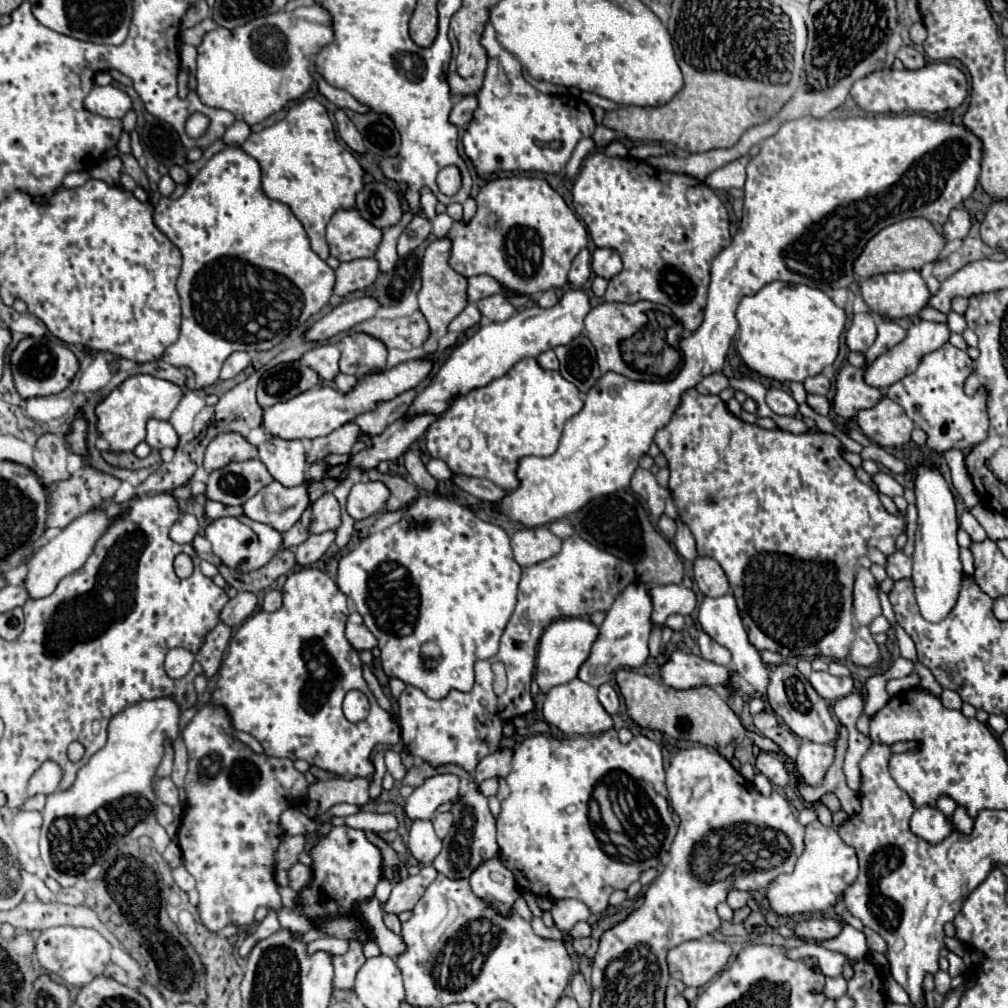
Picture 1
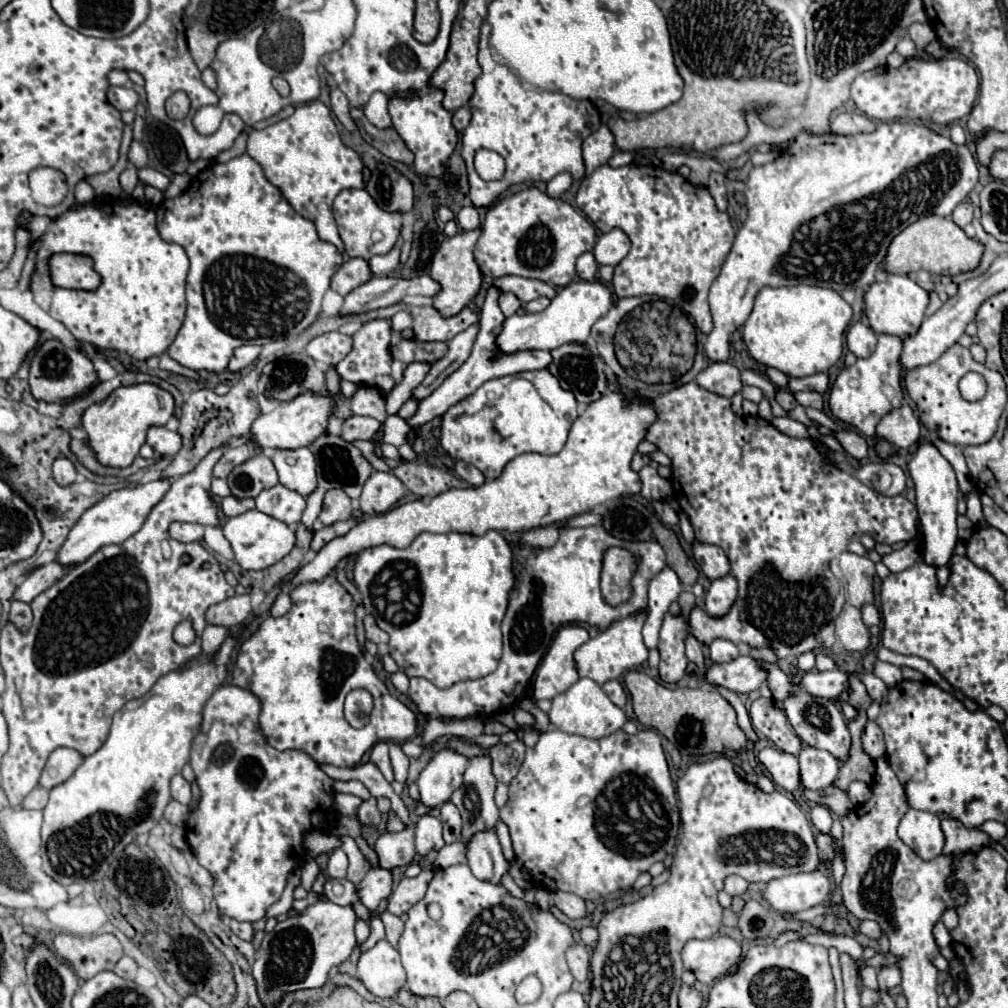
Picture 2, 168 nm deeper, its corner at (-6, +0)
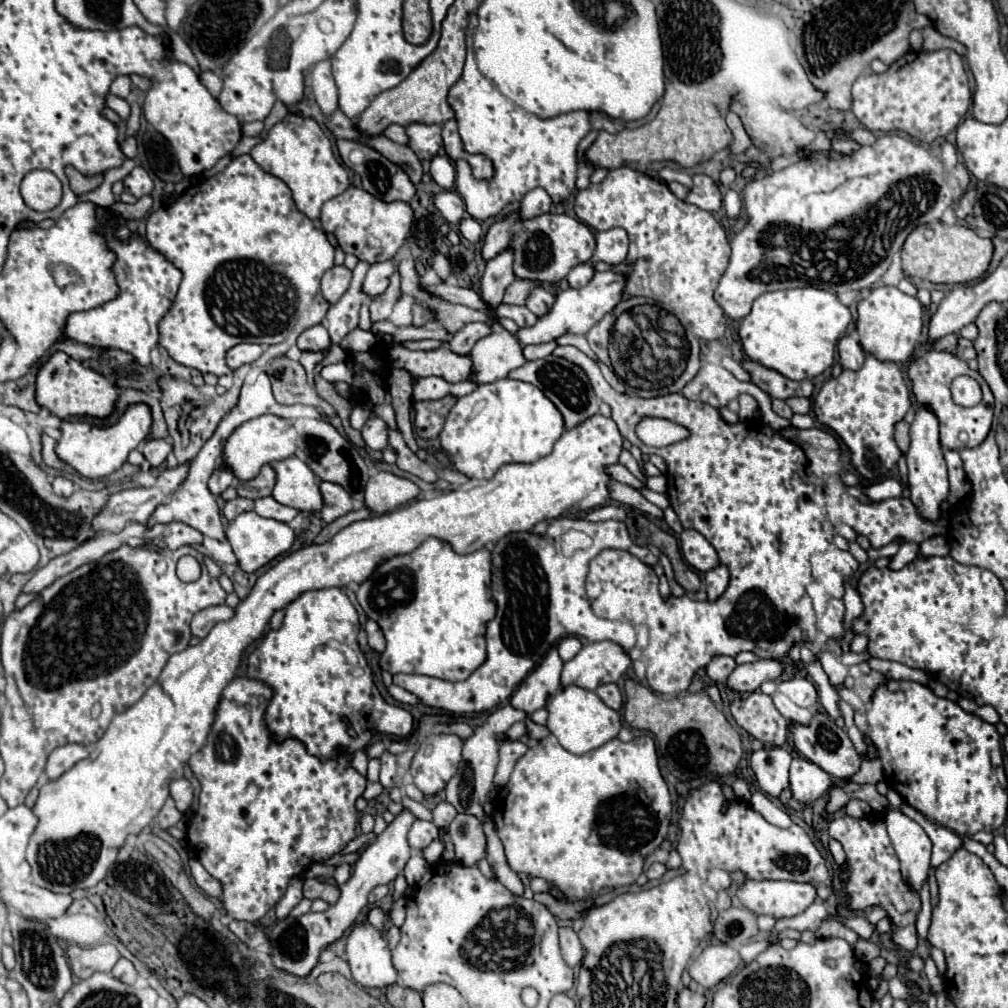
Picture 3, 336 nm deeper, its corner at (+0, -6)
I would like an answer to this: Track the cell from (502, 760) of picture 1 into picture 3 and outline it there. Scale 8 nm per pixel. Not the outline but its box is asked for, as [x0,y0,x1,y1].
[494,740,528,786]

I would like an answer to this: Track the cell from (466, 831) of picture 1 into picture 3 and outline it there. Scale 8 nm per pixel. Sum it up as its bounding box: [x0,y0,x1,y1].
[446,704,550,822]

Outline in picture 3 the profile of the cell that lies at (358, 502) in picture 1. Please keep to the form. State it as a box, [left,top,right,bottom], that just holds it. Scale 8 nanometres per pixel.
[364,472,420,514]

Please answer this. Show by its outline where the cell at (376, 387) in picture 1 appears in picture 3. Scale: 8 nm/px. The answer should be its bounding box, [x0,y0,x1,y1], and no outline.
[224,414,296,480]

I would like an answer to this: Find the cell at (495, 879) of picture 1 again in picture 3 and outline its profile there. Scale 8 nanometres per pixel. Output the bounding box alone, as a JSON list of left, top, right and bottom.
[448,814,486,866]

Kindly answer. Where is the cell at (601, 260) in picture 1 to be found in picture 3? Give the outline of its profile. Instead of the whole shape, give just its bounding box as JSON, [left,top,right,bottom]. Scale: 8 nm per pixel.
[592,228,628,266]

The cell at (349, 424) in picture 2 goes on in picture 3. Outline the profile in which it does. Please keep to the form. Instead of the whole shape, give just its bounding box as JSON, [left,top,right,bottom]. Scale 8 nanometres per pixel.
[362,416,388,450]

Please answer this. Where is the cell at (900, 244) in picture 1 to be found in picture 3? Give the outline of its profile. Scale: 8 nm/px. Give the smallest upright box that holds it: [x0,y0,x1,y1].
[902,224,992,284]

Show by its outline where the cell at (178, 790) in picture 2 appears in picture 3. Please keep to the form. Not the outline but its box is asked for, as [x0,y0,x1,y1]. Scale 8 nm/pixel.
[170,778,194,812]

